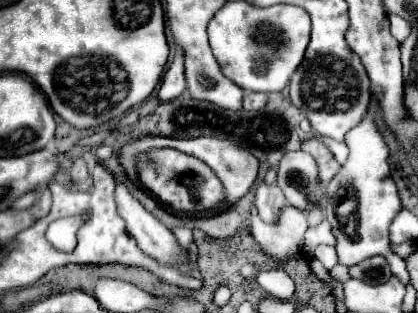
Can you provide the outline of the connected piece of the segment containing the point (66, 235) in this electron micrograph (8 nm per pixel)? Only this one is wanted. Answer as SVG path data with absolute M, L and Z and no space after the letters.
M82 213L76 217L64 217L64 219L54 221L46 233L48 241L52 245L56 245L56 249L60 249L60 251L72 251L76 247L76 233L84 223L88 223L88 219L90 219L88 213Z

